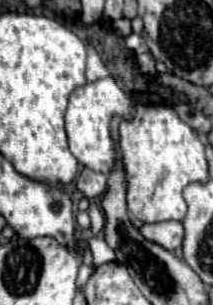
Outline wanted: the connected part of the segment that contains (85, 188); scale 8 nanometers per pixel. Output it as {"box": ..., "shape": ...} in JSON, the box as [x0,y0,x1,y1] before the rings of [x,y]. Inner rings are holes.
{"box":[76,169,108,199],"shape":[[[82,169],[76,185],[78,189],[88,197],[88,199],[94,199],[94,197],[102,197],[106,193],[106,183],[108,183],[108,177],[102,175],[102,173],[96,173],[92,169]]]}

